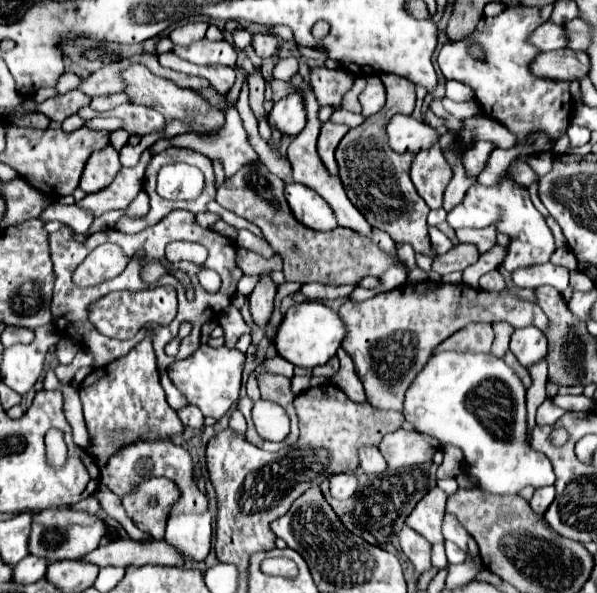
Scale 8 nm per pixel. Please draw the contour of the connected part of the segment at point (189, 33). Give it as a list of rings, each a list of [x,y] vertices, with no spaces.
[[[204,21],[186,23],[186,25],[178,27],[178,29],[174,29],[174,31],[170,33],[170,39],[174,41],[174,45],[182,45],[182,47],[188,47],[188,45],[192,45],[192,43],[200,41],[200,39],[204,37],[206,29],[208,29],[208,23],[204,23]]]

